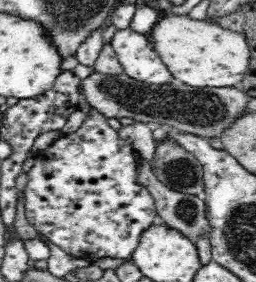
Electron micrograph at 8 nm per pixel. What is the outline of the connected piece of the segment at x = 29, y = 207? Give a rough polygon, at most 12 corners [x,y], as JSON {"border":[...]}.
{"border":[[94,109],[34,153],[26,218],[66,254],[130,259],[158,221]]}

